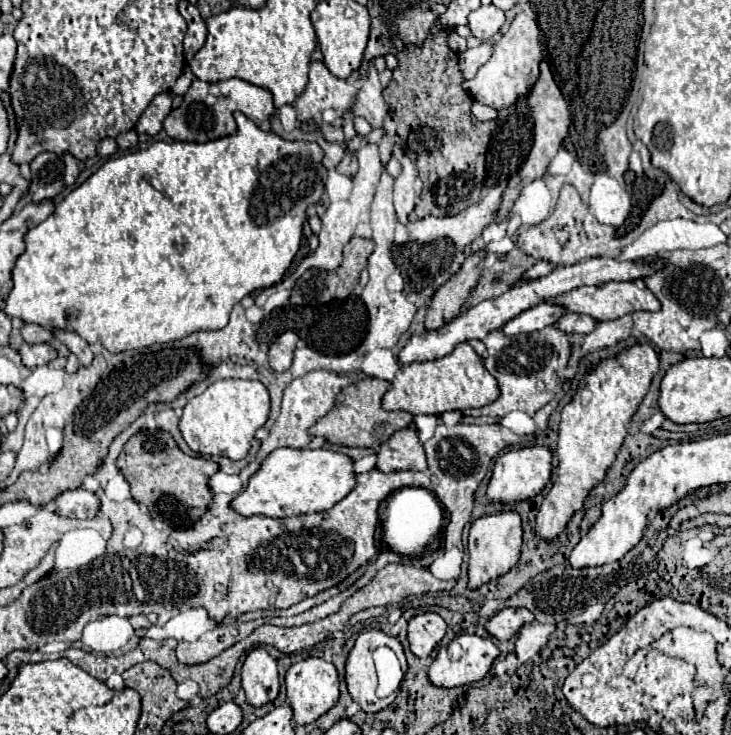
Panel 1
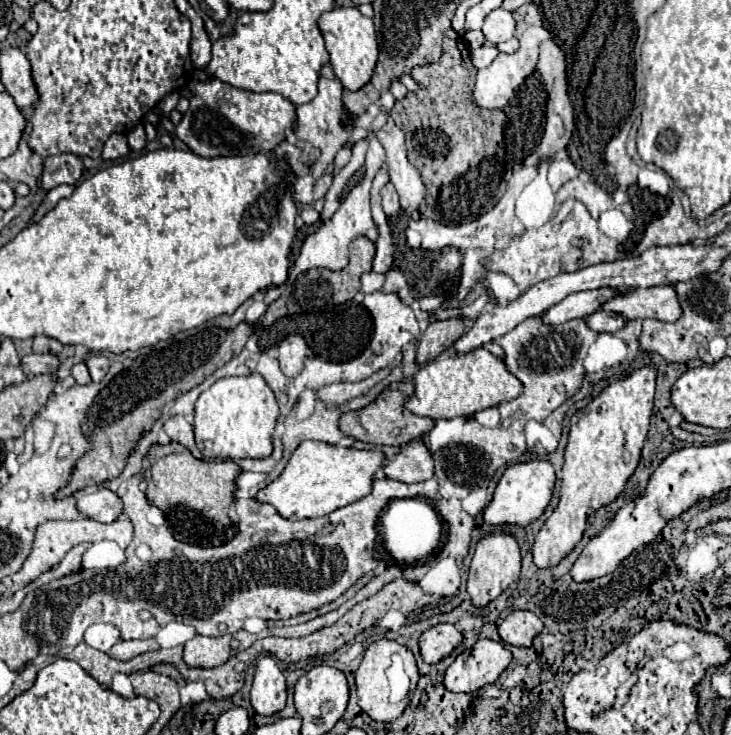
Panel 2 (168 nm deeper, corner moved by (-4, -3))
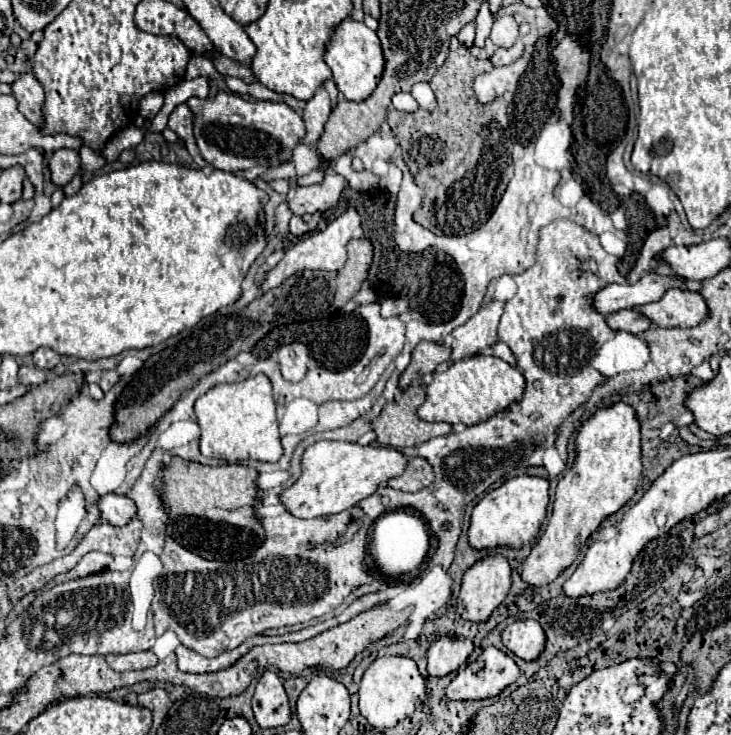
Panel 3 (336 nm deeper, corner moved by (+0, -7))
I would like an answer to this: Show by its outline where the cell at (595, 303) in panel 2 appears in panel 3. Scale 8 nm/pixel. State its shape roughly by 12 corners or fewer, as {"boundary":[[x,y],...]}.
{"boundary":[[644,275],[634,285],[606,285],[592,295],[602,315],[658,301],[674,275]]}

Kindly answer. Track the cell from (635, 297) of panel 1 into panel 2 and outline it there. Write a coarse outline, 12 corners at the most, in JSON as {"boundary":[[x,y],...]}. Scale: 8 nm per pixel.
{"boundary":[[672,285],[620,289],[602,305],[626,319],[674,323],[682,315]]}

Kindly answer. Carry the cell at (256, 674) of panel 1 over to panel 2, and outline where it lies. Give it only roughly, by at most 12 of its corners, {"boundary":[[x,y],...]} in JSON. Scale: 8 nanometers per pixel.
{"boundary":[[270,655],[256,665],[250,701],[258,715],[286,707],[284,675]]}

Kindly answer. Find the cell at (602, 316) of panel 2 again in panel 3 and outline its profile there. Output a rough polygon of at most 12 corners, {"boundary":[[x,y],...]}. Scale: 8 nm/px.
{"boundary":[[636,311],[606,315],[614,331],[642,333],[652,323]]}

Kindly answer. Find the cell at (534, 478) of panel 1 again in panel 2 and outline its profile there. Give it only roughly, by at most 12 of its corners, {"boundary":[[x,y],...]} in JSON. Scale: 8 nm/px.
{"boundary":[[510,465],[482,511],[488,525],[528,527],[548,507],[554,467]]}

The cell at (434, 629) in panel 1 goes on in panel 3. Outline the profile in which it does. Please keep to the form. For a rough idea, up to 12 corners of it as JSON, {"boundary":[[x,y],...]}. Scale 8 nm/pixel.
{"boundary":[[440,637],[426,653],[428,673],[444,677],[474,651],[466,637]]}

